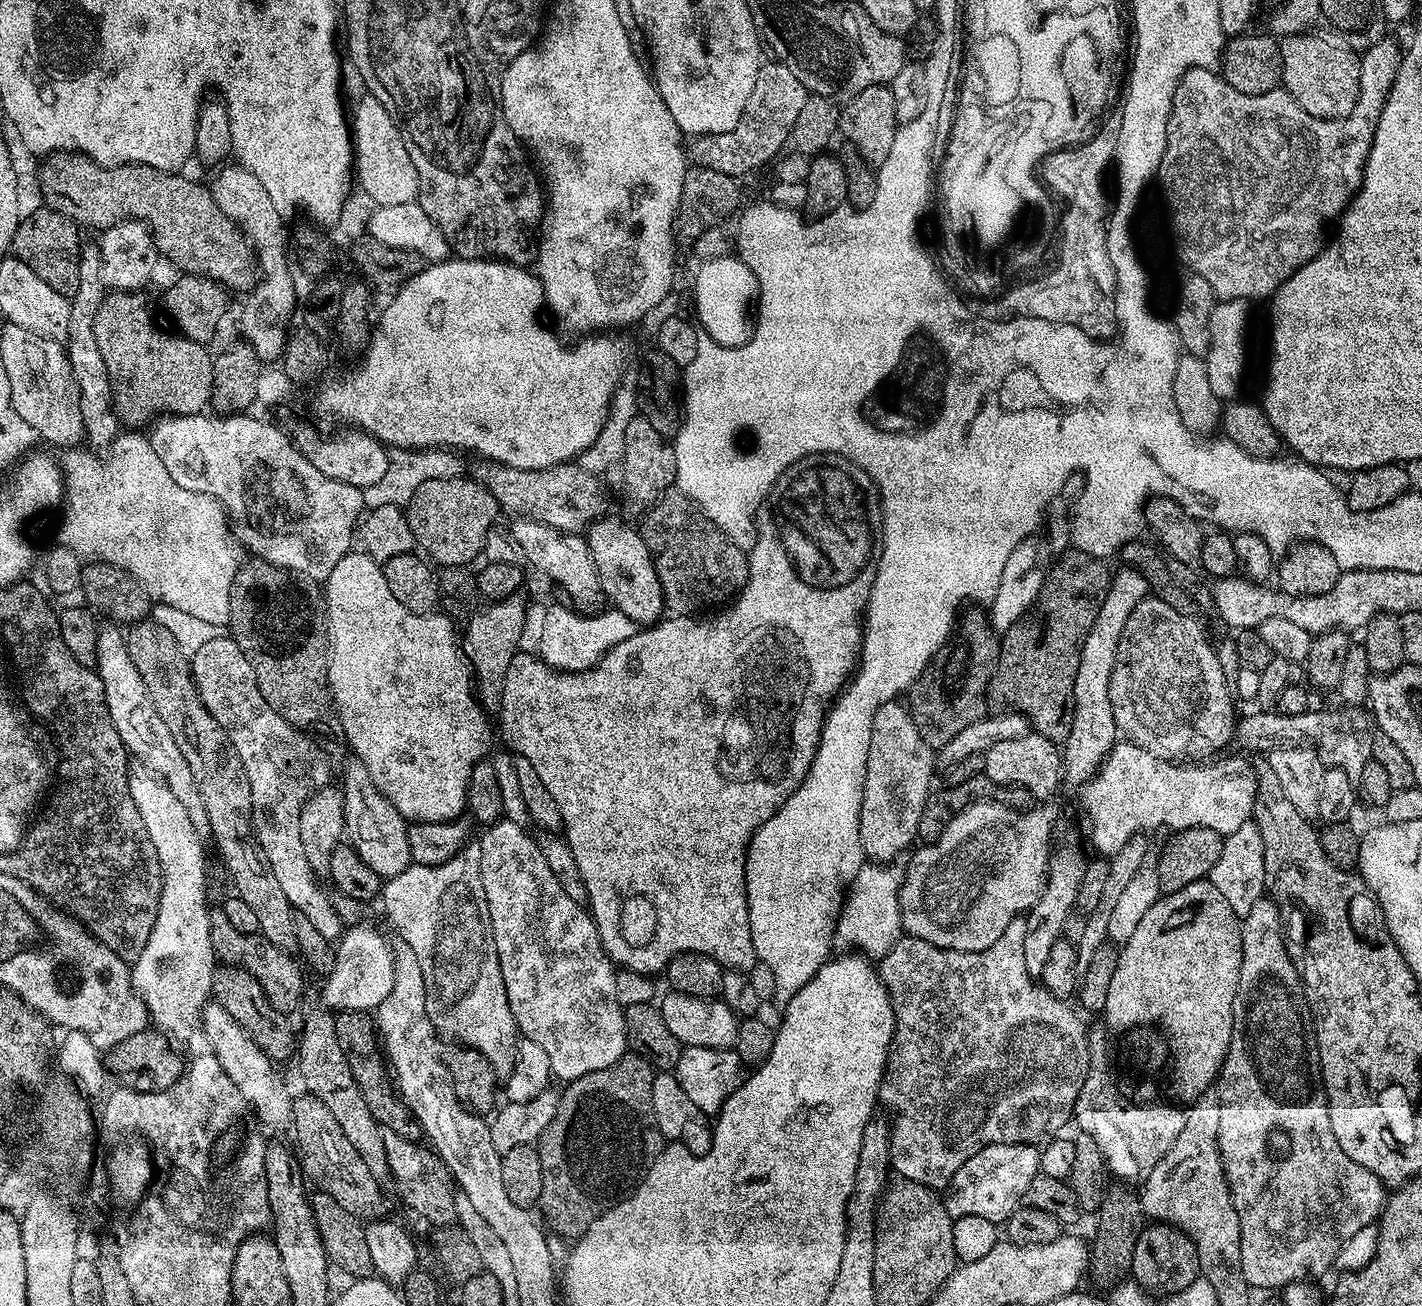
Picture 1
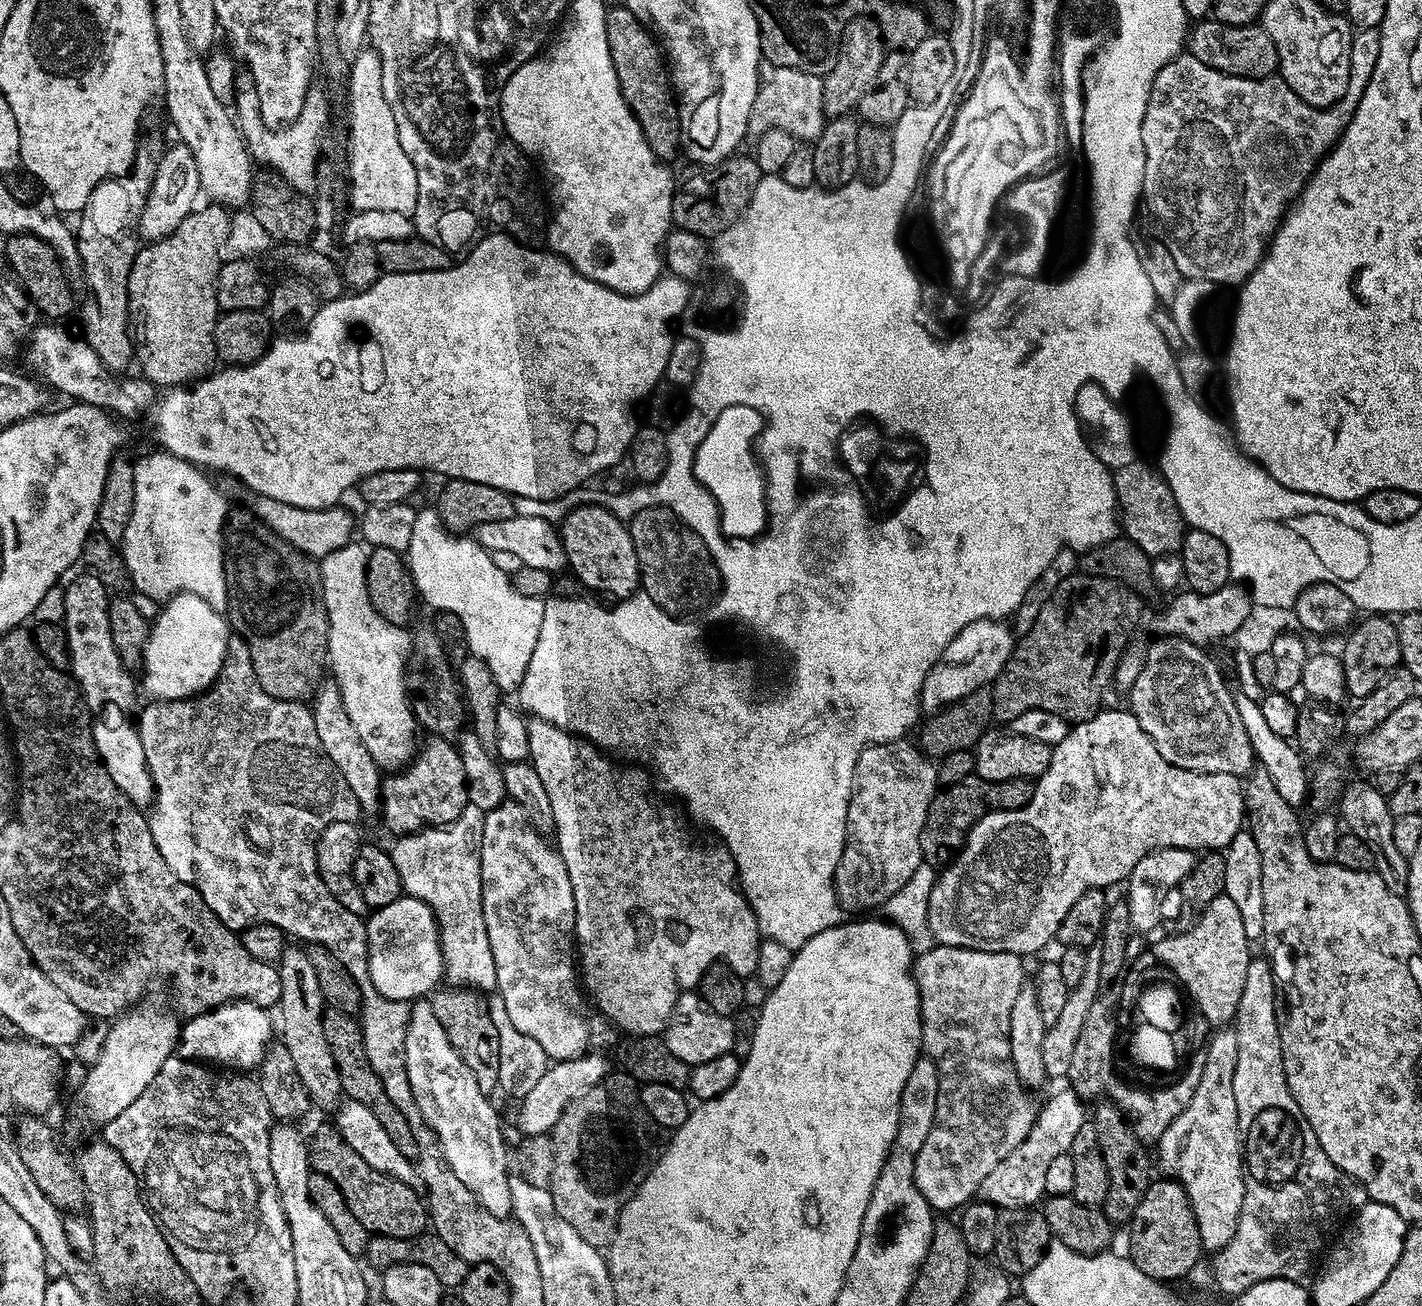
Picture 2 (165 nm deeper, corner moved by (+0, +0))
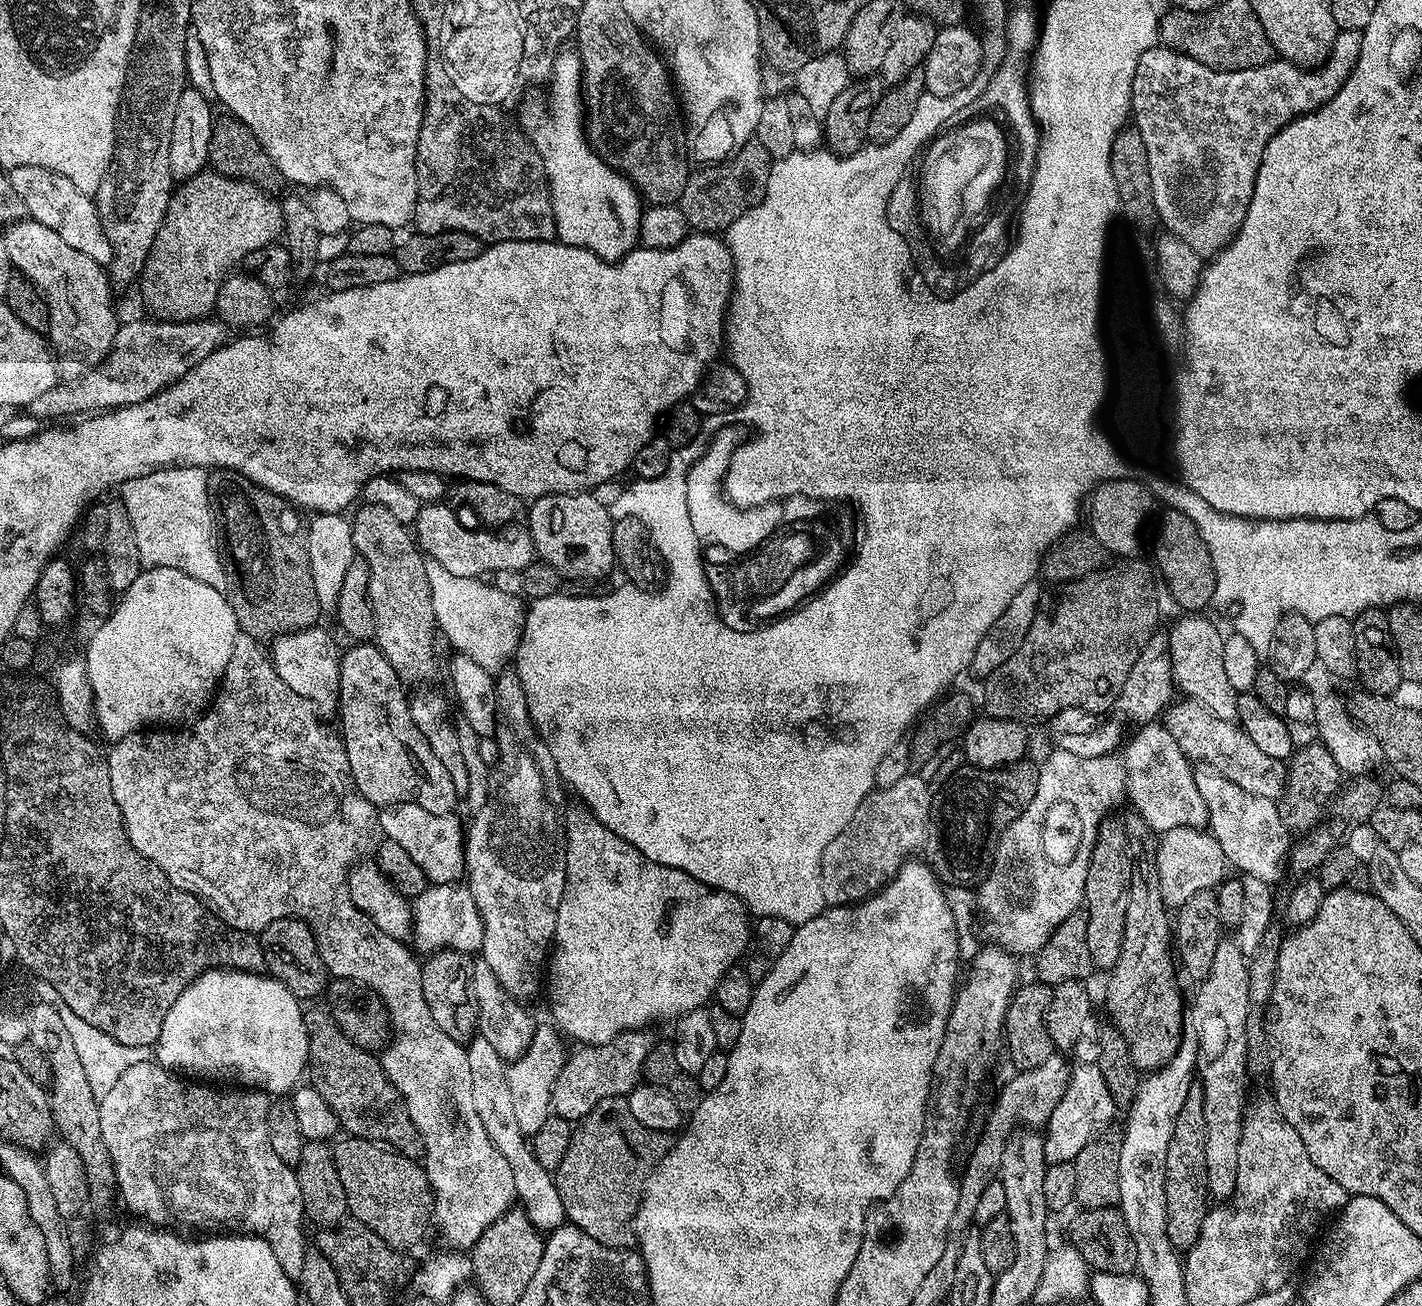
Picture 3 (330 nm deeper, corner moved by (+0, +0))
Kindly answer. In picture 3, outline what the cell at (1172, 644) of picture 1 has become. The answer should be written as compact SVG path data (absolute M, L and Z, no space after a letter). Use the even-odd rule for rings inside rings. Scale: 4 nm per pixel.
M1184 698L1181 701L1181 704L1173 703L1167 709L1162 723L1189 761L1201 760L1205 769L1234 782L1234 786L1242 786L1242 790L1247 790L1250 794L1258 794L1274 801L1283 797L1288 783L1285 761L1270 758L1270 754L1258 750L1258 746L1254 746L1254 742L1250 742L1248 735L1240 729L1239 723L1223 721L1193 699Z

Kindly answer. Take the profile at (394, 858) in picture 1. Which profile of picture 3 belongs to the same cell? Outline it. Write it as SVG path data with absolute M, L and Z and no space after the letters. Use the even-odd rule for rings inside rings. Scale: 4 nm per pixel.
M323 626L307 628L301 632L291 632L275 637L271 641L270 659L278 678L286 682L292 691L306 698L315 706L321 717L335 713L340 706L340 662L341 649L336 649L332 636Z

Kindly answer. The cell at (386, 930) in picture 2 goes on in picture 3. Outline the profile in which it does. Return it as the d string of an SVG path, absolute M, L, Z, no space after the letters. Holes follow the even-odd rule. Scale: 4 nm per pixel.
M463 883L429 886L412 901L411 943L417 953L431 954L446 948L476 954L484 947L482 914L474 902L474 894ZM416 943L416 944L415 944ZM420 951L420 952L419 952Z

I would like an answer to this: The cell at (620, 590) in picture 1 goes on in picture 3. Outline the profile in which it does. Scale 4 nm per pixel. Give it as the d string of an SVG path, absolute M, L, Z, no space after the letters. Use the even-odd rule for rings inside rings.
M591 491L559 492L535 497L527 509L526 520L527 516L526 527L536 547L537 557L557 568L561 577L599 582L612 567L617 567L611 511L602 506Z

